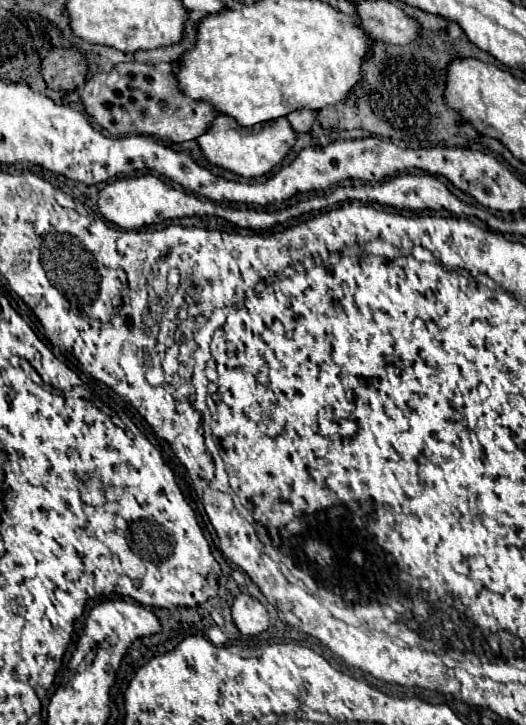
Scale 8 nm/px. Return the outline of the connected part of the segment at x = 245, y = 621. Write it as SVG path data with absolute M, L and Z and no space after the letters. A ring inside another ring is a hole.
M238 594L230 606L230 612L236 628L244 636L254 636L268 628L266 608L248 594Z

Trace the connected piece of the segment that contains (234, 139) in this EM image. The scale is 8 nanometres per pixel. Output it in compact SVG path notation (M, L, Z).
M218 114L212 120L206 134L196 138L196 144L200 146L200 152L210 164L244 178L260 178L284 160L284 156L292 150L294 140L296 140L296 132L288 126L286 118L276 118L270 122L244 128L238 126L234 118L226 114Z

